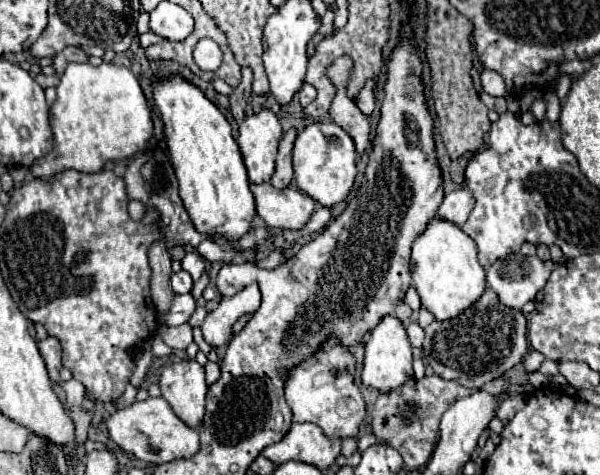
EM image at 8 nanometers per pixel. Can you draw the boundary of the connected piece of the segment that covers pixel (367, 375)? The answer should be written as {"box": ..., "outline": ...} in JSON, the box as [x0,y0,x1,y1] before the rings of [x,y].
{"box":[362,314,412,390],"outline":[[[388,314],[380,320],[380,324],[366,334],[366,356],[364,356],[364,370],[362,370],[362,382],[368,388],[376,390],[396,390],[412,378],[412,344],[406,334],[406,324],[398,320],[396,316]]]}

